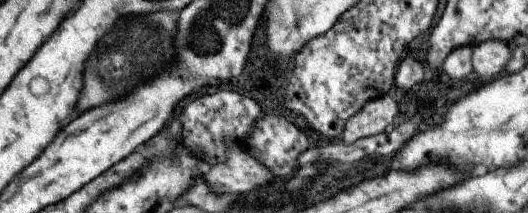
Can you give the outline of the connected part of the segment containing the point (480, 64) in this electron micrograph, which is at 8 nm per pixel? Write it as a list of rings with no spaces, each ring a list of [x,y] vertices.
[[[485,41],[471,48],[471,71],[482,78],[496,76],[508,61],[511,46],[501,41]]]

